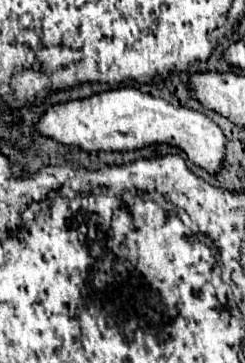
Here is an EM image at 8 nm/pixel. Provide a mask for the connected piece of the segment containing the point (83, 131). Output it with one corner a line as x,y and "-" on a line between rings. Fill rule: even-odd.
134,87
100,93
84,101
54,105
44,113
36,129
42,135
48,135
50,139
56,139
60,143
80,145
88,153
108,149
124,153
166,143
170,147
182,149
194,165
202,167
210,175
216,175
220,167
224,167
228,145
224,131
208,115
186,107
174,107
160,97
146,95

